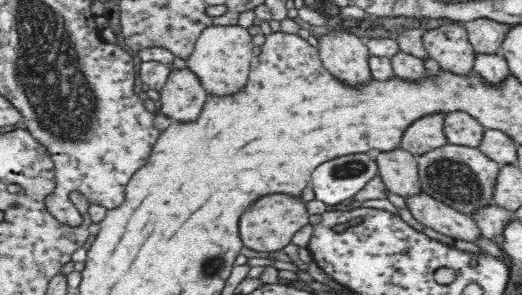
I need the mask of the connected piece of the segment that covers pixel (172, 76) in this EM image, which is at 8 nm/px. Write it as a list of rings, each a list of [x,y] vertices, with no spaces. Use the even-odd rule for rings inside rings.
[[[188,66],[173,68],[160,91],[161,112],[175,122],[196,121],[207,95],[200,79]]]

